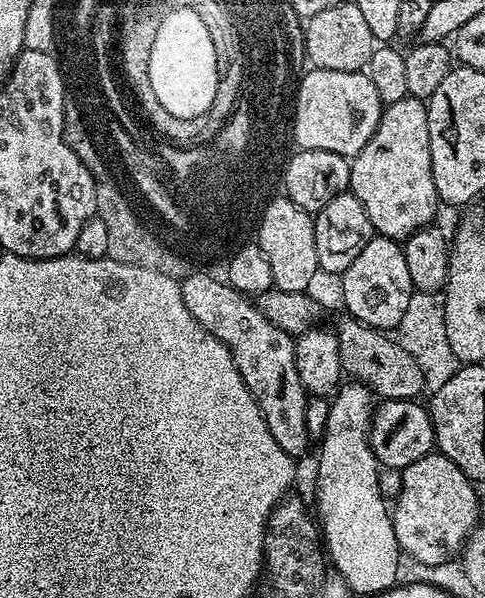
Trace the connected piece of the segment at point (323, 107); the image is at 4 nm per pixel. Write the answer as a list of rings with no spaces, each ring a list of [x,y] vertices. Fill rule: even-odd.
[[[316,68],[308,72],[310,74],[301,78],[301,87],[297,90],[297,111],[293,114],[293,138],[298,142],[296,145],[302,150],[335,152],[352,159],[363,148],[363,144],[371,140],[381,119],[383,103],[379,100],[379,92],[375,92],[375,84],[371,84],[365,72],[331,72]]]

